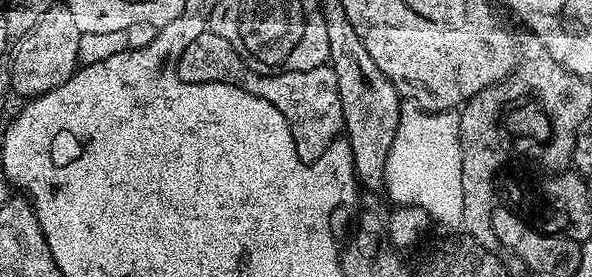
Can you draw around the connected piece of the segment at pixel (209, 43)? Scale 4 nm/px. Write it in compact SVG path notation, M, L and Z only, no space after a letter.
M204 33L201 37L193 37L193 42L185 49L185 53L181 53L179 76L181 81L186 83L233 85L237 89L245 89L245 93L253 93L257 97L269 101L269 105L273 105L273 109L278 109L281 112L281 117L285 117L285 121L289 121L289 133L293 133L293 145L297 149L297 157L303 163L317 161L317 157L321 157L321 153L325 153L329 149L329 145L336 142L344 134L341 93L338 92L337 73L330 65L324 65L317 69L305 69L305 73L262 75L249 69L249 65L245 65L245 61L241 61L237 49L233 49L233 45L229 45L229 41L225 41L225 37Z

